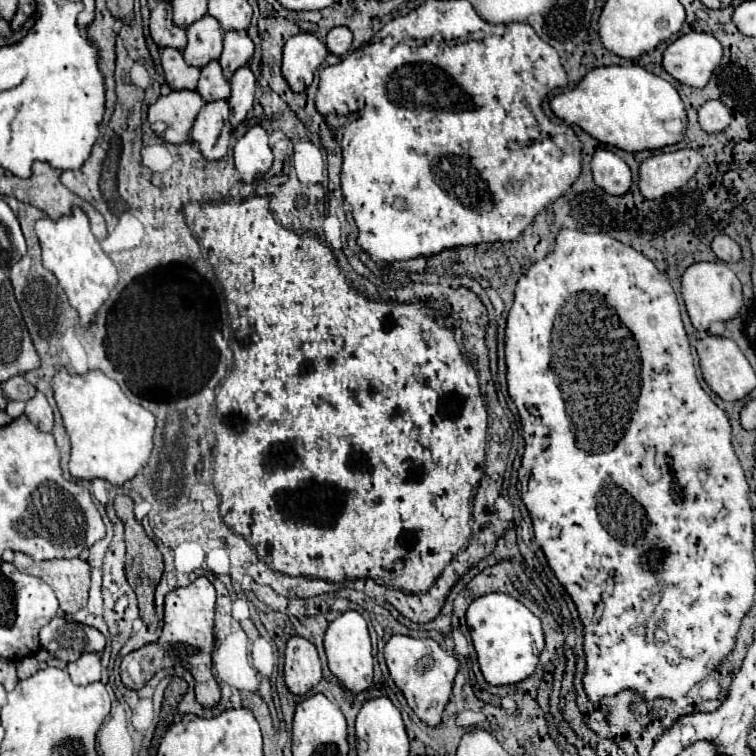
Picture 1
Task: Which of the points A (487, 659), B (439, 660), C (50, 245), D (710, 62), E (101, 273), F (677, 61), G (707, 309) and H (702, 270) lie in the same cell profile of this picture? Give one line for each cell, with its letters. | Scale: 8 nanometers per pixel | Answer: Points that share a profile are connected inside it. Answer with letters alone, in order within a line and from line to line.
A
B
C E
D F
G H

